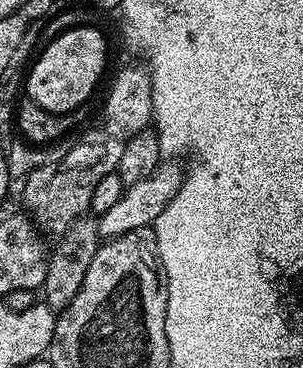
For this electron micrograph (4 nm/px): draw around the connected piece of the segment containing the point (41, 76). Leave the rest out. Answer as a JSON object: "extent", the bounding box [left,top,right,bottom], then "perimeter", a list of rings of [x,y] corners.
{"extent":[27,26,108,114],"perimeter":[[[76,26],[73,30],[62,31],[44,51],[42,50],[35,55],[27,71],[27,97],[34,104],[46,108],[46,112],[71,114],[79,111],[79,106],[95,92],[96,85],[104,74],[108,46],[104,43],[103,32],[92,26]]]}

